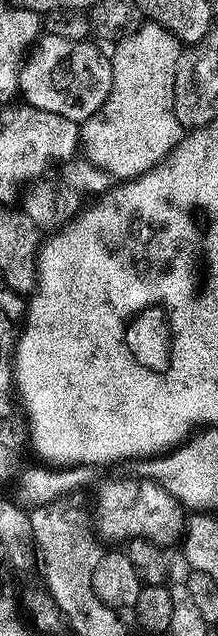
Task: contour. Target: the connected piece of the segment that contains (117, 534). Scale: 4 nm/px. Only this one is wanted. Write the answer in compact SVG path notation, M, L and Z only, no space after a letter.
M114 479L106 482L99 489L96 495L96 531L94 530L94 533L101 542L112 541L122 545L134 539L142 539L148 540L157 547L168 549L170 545L183 538L188 522L185 507L159 483L151 479L143 480L139 482L136 479Z

